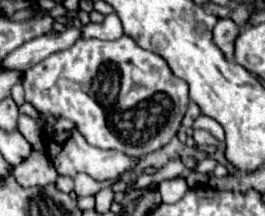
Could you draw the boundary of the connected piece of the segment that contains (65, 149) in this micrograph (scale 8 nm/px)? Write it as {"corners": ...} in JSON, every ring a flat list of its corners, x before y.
{"corners":[[72,128,68,132,52,132,52,134,48,134,48,140,52,140,52,144,48,148,48,158,54,164,56,172,62,176,74,176,78,172,86,172,94,180,120,180,126,172,132,172,138,162,138,158,126,156,124,152,102,150,102,148,94,148,94,146,86,144,86,138,76,128]]}

